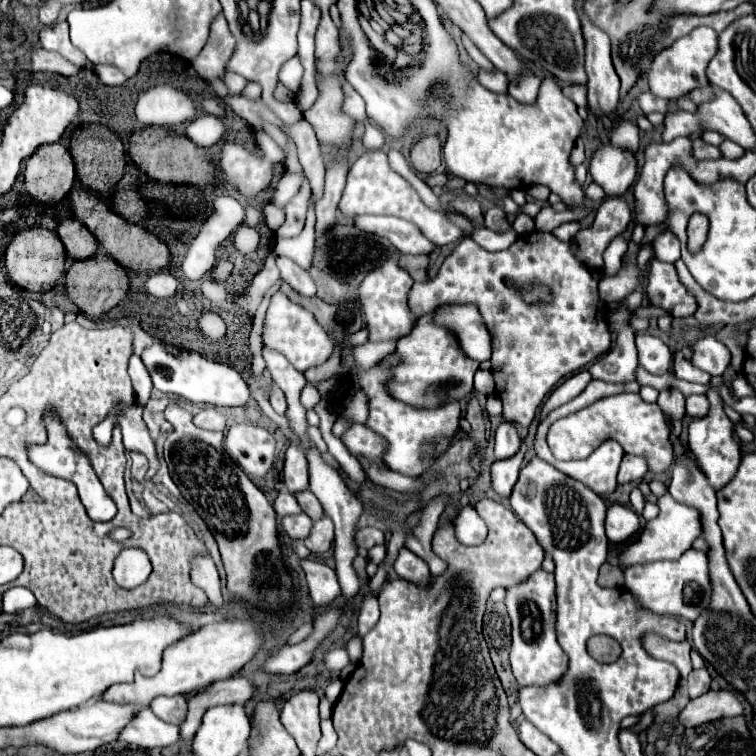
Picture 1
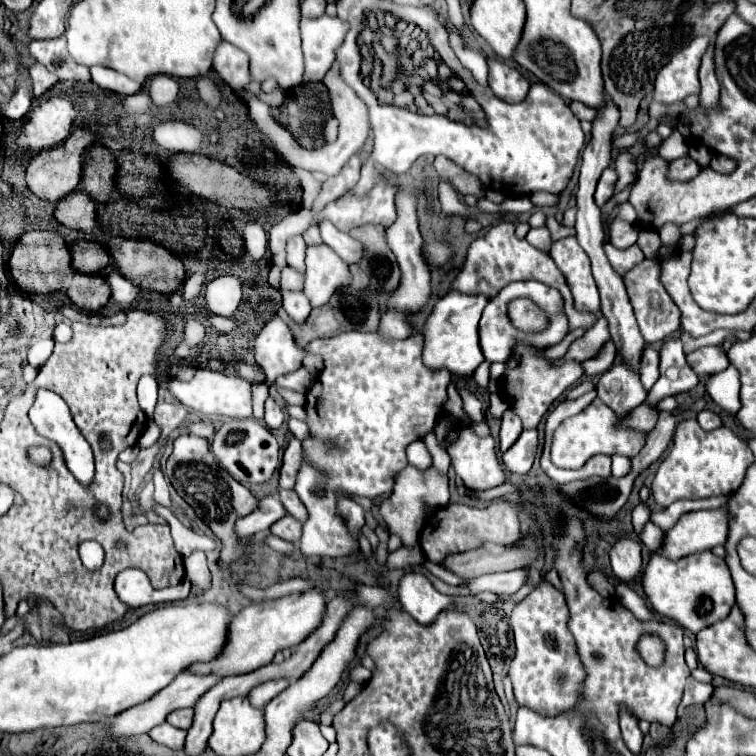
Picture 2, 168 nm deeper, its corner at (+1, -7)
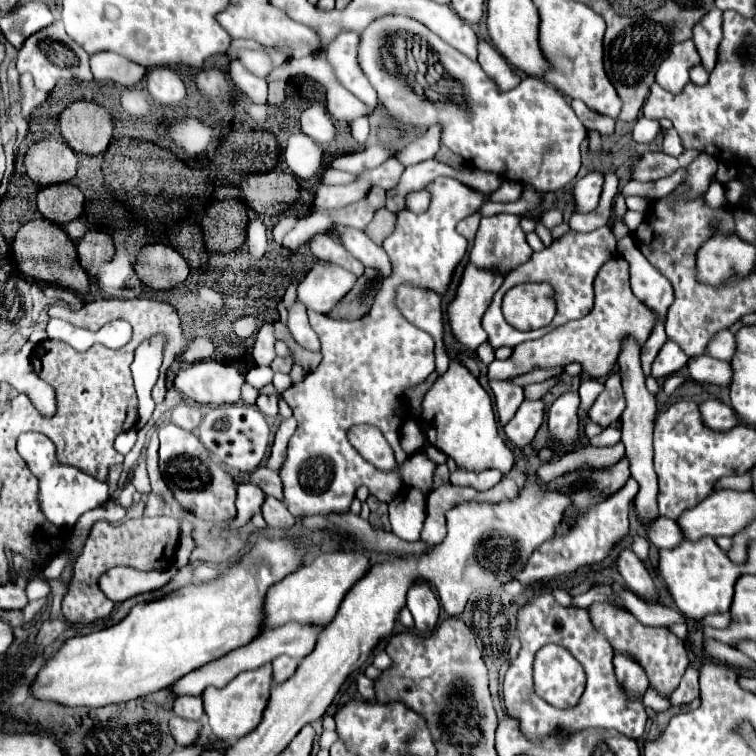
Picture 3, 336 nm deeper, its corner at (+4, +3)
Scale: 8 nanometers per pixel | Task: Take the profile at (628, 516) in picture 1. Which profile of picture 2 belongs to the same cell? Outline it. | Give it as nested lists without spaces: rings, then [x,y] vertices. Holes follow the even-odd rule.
[[[621,537],[611,549],[611,569],[623,583],[637,581],[641,573],[641,543],[631,537]]]

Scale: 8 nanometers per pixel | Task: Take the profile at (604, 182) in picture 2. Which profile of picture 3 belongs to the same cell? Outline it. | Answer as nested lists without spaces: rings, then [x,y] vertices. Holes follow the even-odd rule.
[[[590,171],[586,177],[576,181],[572,195],[574,195],[576,209],[580,213],[588,213],[598,205],[602,185],[604,185],[604,173],[600,173],[600,171]]]

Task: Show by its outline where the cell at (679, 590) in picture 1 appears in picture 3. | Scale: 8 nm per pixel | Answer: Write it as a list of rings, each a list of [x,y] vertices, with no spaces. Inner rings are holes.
[[[704,537],[696,543],[682,541],[674,549],[662,549],[658,559],[658,571],[676,607],[688,619],[700,621],[704,615],[726,613],[730,609],[734,583],[746,571],[746,567],[732,563],[712,537]]]

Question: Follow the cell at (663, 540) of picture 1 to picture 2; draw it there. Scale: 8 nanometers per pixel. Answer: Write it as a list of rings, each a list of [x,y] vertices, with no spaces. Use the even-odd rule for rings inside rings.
[[[707,509],[707,511],[691,511],[681,515],[673,529],[665,533],[665,541],[661,547],[661,555],[669,559],[681,559],[691,553],[713,549],[715,545],[723,545],[729,533],[729,511]]]

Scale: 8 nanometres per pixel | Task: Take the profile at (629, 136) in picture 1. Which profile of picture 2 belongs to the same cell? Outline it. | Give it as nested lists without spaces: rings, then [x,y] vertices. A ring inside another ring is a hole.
[[[621,153],[615,159],[615,171],[617,171],[617,185],[615,185],[615,195],[621,193],[629,183],[635,181],[637,177],[637,167],[635,167],[635,159],[629,153]]]

